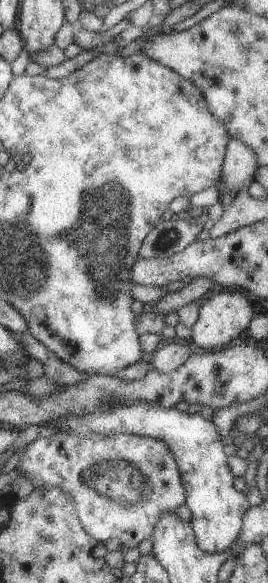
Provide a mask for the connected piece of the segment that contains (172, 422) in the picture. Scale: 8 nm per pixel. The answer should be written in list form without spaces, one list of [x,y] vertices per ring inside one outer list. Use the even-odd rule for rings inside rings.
[[[129,402],[122,406],[101,408],[99,412],[92,412],[85,416],[63,416],[60,419],[49,422],[47,427],[43,428],[44,432],[47,431],[48,427],[52,426],[56,426],[59,431],[77,436],[91,433],[109,434],[110,432],[122,432],[164,441],[164,443],[167,443],[168,449],[173,453],[180,470],[182,485],[185,489],[185,504],[193,513],[190,523],[192,529],[195,531],[197,546],[203,552],[223,552],[226,548],[230,548],[240,535],[243,528],[243,517],[250,505],[245,494],[234,488],[234,476],[231,474],[229,465],[227,464],[228,456],[224,454],[223,449],[224,445],[226,445],[223,443],[224,437],[218,433],[216,425],[214,425],[212,420],[207,420],[198,413],[194,415],[189,415],[187,411],[180,413],[175,406],[163,408],[146,402]]]

